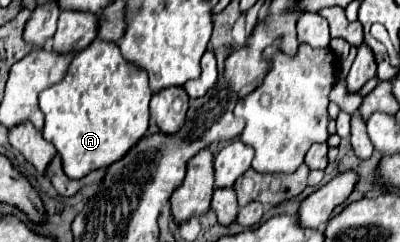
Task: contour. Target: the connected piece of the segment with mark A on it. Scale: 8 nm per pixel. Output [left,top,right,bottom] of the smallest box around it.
[40,38,150,178]

